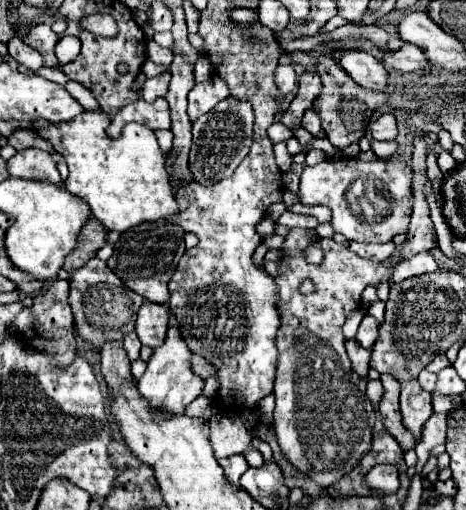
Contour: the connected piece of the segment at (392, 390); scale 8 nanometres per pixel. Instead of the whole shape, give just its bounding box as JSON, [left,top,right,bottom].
[379,374,415,450]

